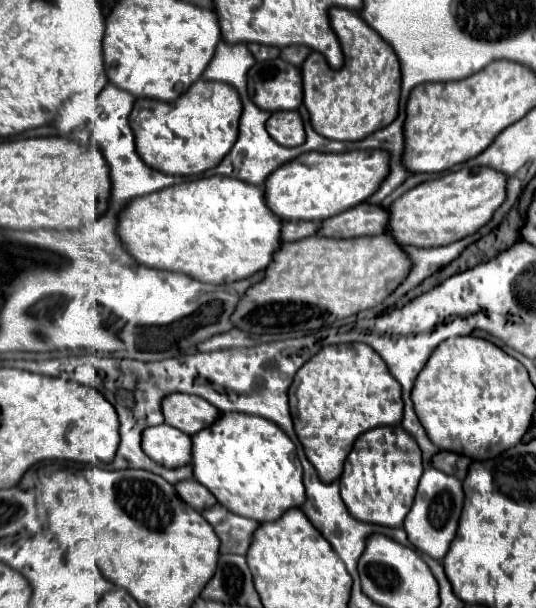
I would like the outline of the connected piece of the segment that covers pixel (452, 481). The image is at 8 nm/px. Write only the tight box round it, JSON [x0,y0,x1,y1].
[404,469,464,559]

